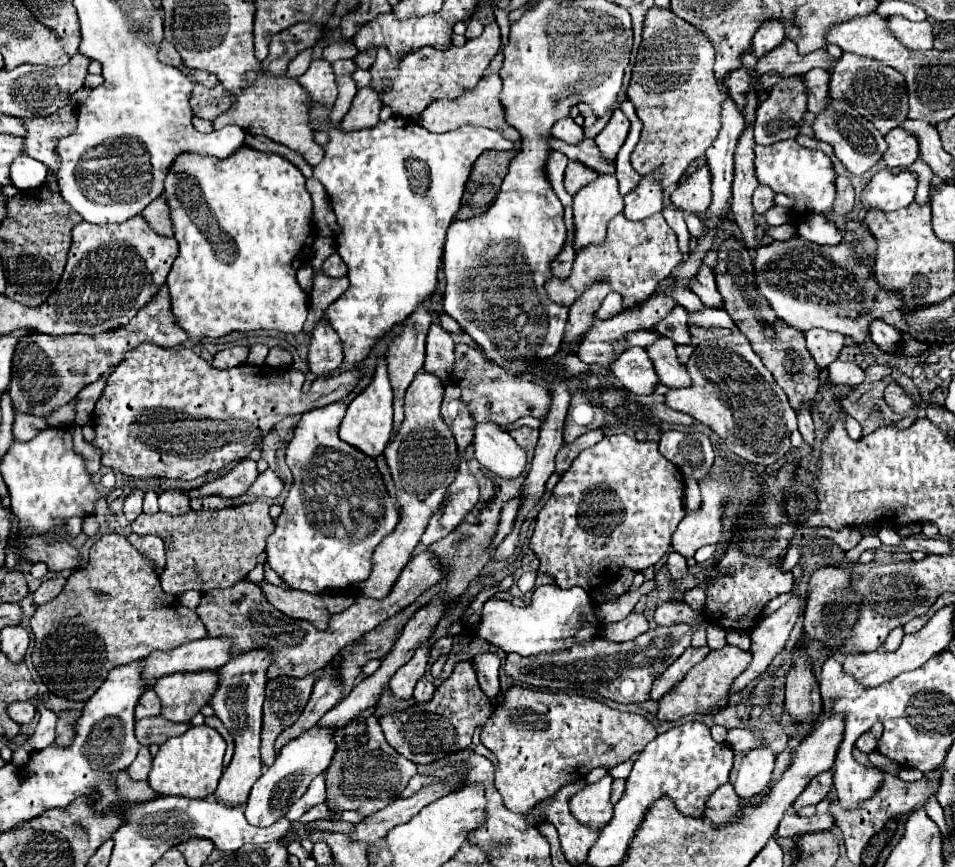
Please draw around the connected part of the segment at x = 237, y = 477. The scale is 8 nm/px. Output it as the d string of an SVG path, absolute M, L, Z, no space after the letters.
M246 458L240 460L226 476L216 478L208 484L204 484L198 490L188 490L188 496L208 496L208 494L222 494L222 496L230 496L230 498L238 498L244 496L246 490L252 486L252 482L258 478L258 468L256 462Z

